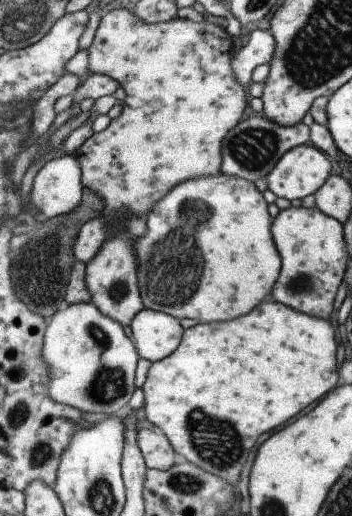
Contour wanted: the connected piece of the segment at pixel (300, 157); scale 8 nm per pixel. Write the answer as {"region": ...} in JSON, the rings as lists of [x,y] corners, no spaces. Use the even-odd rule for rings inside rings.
{"region":[[[303,143],[284,152],[264,180],[276,197],[301,200],[313,194],[326,181],[329,172],[331,165],[326,154]]]}

